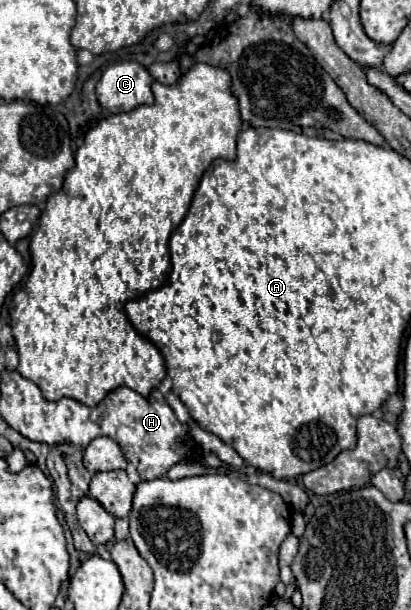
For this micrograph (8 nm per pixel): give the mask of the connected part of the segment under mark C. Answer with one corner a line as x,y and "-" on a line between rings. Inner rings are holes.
118,62
108,66
102,74
96,84
96,96
100,106
110,114
130,112
136,106
154,102
150,84
152,76
144,66
136,62

